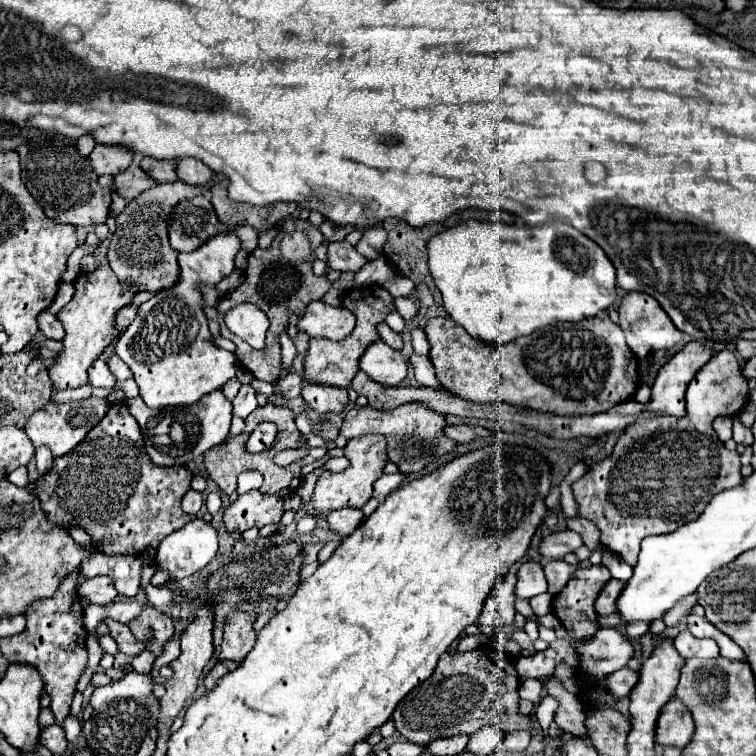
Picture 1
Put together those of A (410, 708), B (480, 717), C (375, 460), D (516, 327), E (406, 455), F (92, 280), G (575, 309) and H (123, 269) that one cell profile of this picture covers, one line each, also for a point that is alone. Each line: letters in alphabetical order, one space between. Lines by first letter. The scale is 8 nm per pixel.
A B
C
D G
E
F
H

